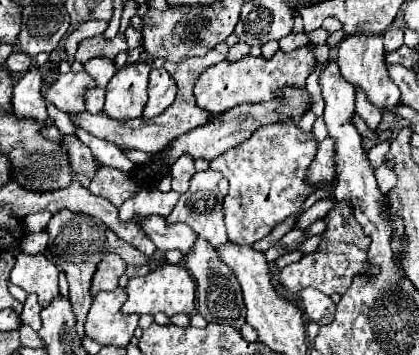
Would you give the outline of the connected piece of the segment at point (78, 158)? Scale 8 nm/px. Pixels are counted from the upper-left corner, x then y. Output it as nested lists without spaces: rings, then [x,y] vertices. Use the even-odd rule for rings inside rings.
[[[66,135],[62,145],[66,145],[70,167],[74,169],[74,175],[86,175],[92,179],[96,175],[96,159],[88,145],[84,145],[76,135]]]

